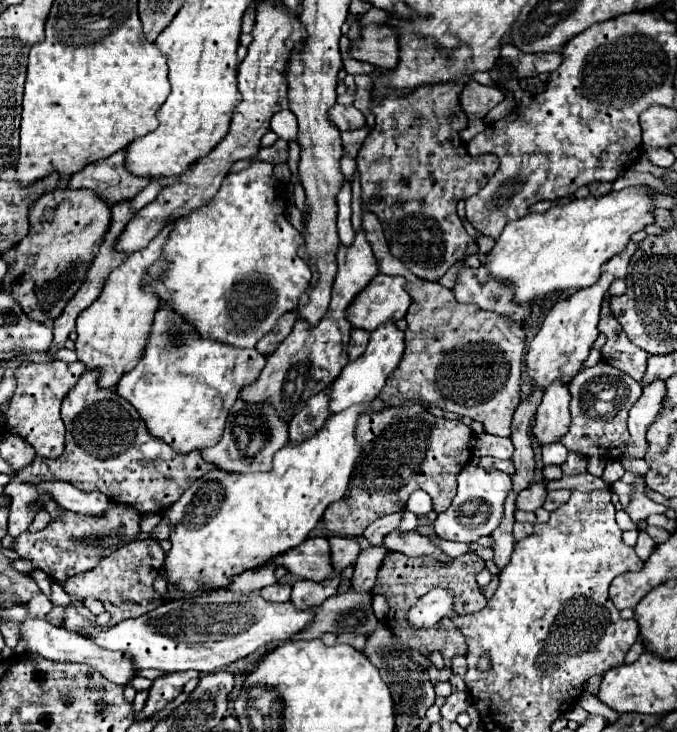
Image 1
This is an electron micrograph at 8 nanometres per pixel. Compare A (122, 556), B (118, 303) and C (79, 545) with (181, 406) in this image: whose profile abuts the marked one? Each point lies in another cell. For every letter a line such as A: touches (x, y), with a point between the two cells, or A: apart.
A: apart
B: touches (143, 349)
C: apart

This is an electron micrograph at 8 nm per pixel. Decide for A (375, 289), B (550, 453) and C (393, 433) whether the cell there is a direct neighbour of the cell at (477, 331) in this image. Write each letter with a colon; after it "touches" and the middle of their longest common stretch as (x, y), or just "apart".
A: touches (407, 288)
B: apart
C: touches (411, 399)

